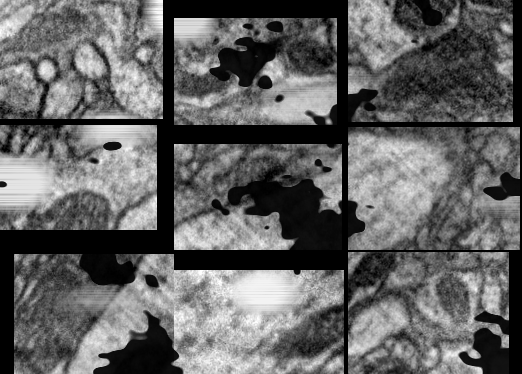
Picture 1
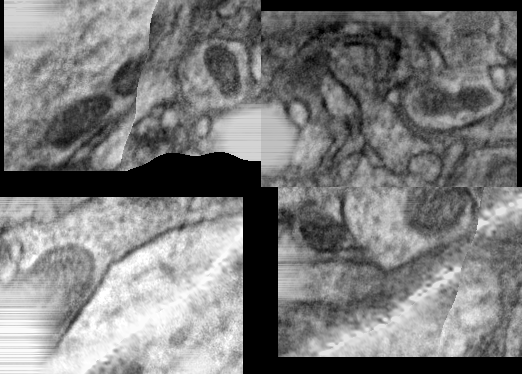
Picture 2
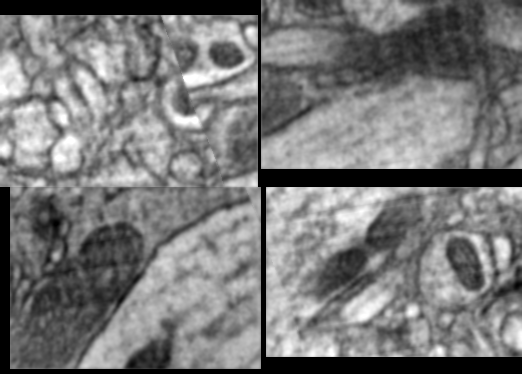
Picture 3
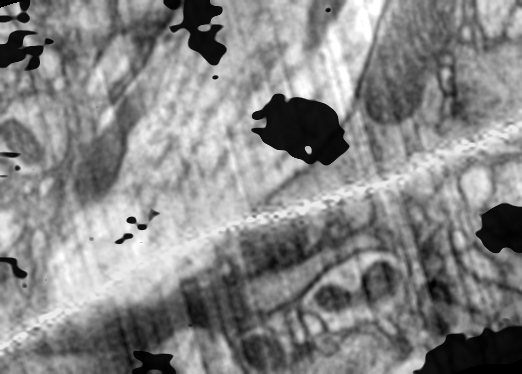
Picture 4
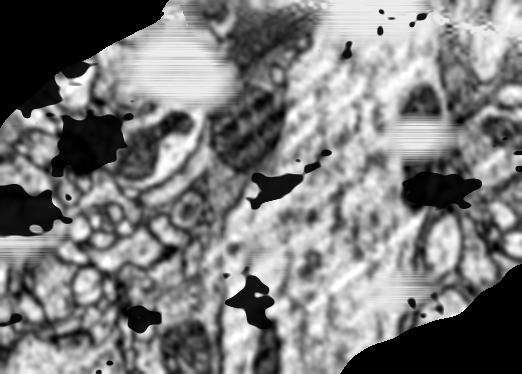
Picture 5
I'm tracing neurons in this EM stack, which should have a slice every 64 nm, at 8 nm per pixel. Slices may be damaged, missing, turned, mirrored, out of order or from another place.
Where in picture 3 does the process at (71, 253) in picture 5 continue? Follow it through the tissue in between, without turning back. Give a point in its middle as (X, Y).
(59, 116)

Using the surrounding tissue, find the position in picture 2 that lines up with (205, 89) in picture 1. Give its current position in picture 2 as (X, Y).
(457, 107)

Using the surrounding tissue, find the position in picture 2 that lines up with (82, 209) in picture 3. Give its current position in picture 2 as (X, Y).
(34, 229)

